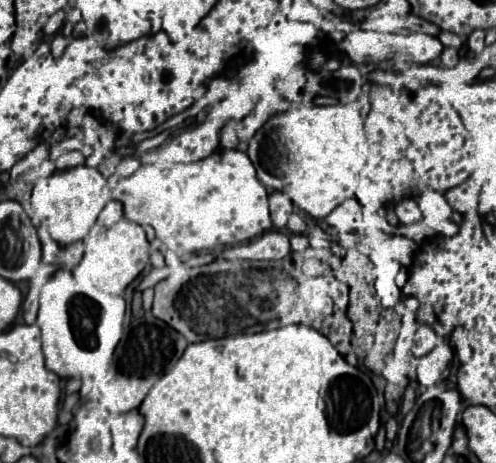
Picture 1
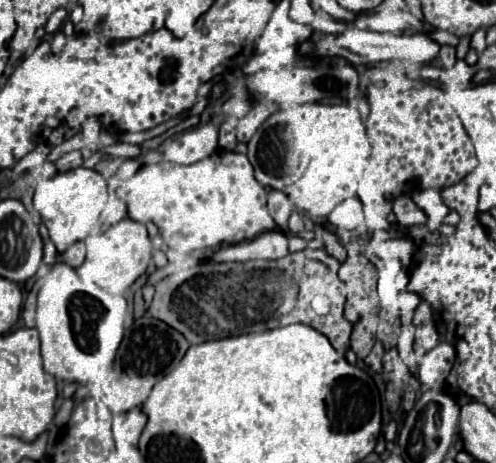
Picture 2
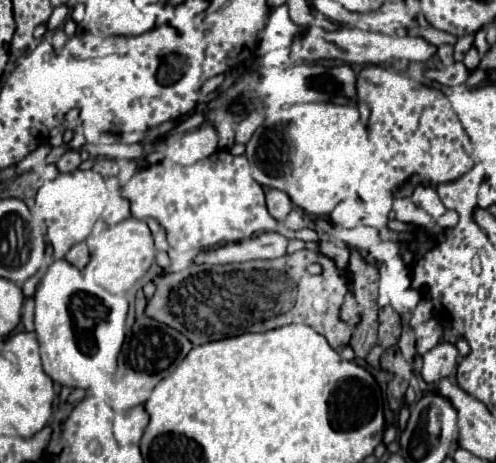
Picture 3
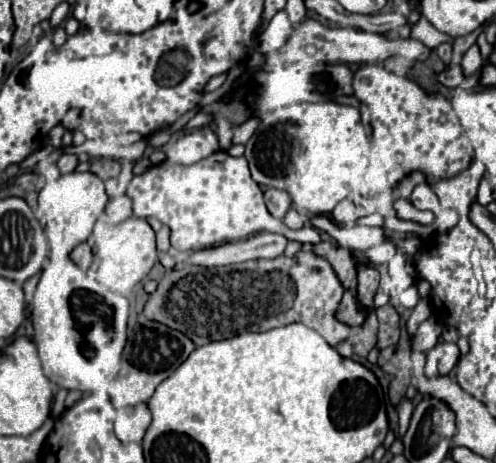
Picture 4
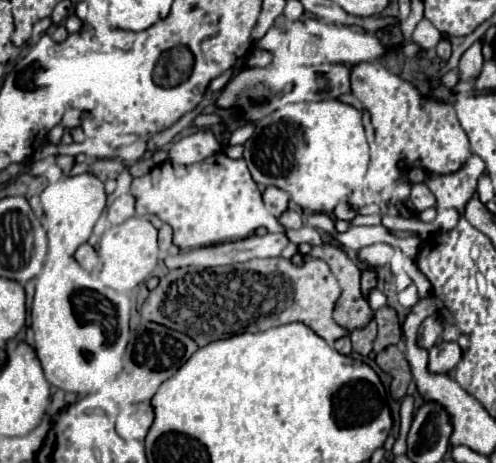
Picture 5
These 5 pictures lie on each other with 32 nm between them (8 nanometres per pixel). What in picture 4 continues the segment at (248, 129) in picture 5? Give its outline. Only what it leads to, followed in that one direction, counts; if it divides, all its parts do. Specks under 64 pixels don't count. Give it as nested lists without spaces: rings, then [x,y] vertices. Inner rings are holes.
[[[250,118],[246,120],[244,124],[240,124],[236,130],[234,130],[234,138],[232,138],[232,144],[246,144],[250,140],[250,136],[254,134],[258,126],[258,118]]]

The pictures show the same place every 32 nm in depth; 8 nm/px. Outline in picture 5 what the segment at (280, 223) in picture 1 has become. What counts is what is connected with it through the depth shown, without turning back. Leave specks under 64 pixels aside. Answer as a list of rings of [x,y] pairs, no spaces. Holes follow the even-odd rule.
[[[266,188],[264,194],[262,194],[262,198],[264,198],[264,204],[266,204],[268,212],[270,212],[272,216],[276,216],[276,218],[278,218],[282,212],[288,210],[290,196],[288,196],[284,190],[280,190],[280,188]]]

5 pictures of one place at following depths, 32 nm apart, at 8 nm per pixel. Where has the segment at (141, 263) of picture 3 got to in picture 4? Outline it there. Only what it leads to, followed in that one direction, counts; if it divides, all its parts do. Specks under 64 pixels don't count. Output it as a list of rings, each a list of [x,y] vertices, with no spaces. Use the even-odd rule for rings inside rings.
[[[128,218],[122,224],[112,226],[106,230],[94,246],[96,264],[98,264],[98,278],[114,292],[128,292],[136,284],[140,284],[154,264],[158,262],[158,250],[156,250],[156,232],[144,218]]]

